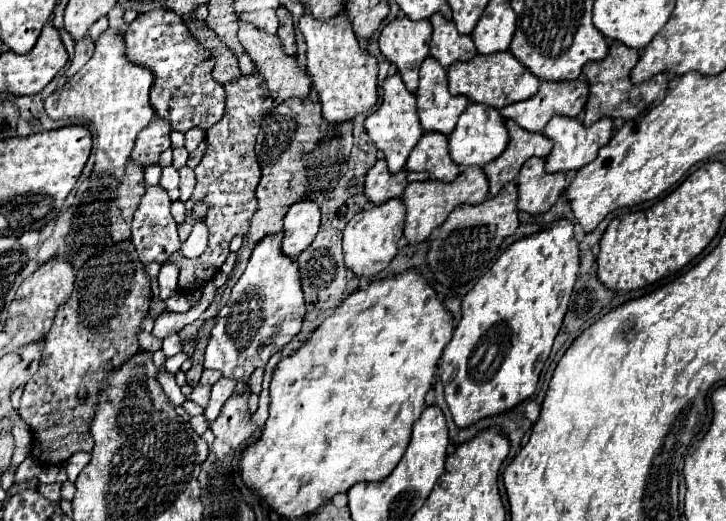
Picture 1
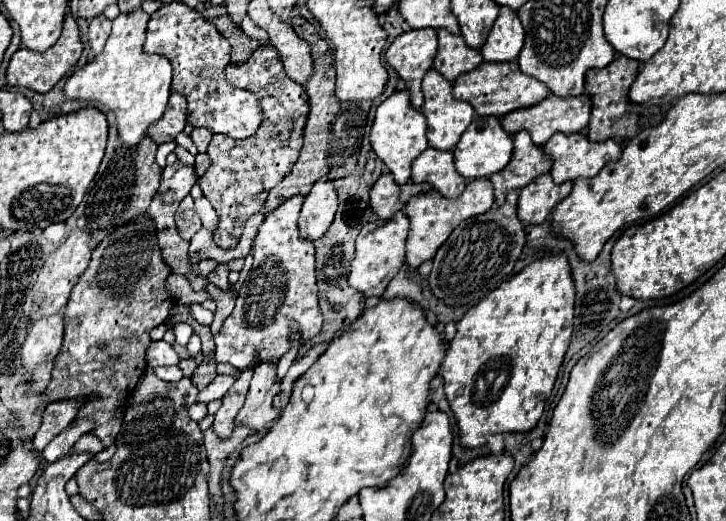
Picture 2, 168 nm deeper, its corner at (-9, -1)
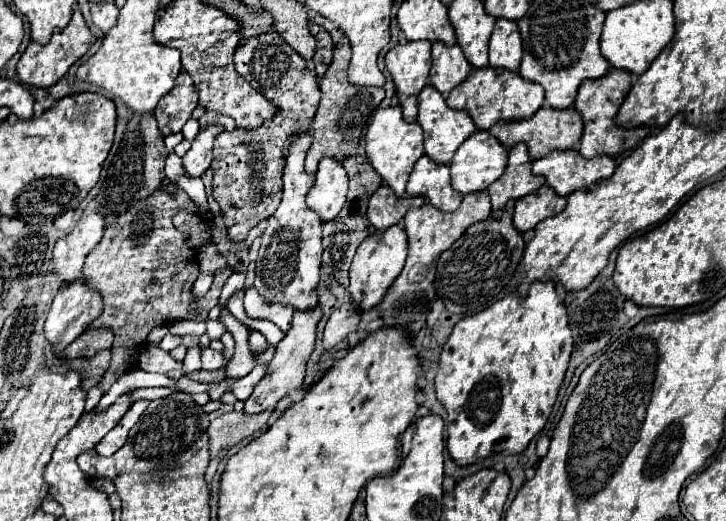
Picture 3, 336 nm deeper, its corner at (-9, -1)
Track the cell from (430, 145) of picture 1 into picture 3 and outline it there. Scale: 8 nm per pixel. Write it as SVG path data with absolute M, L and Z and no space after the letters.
M427 155L415 163L407 183L407 195L423 195L441 211L455 211L463 199L451 187L449 165L435 165Z

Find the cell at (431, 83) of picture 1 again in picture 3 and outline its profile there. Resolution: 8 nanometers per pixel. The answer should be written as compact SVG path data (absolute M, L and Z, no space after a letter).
M425 85L423 91L419 93L417 121L425 131L425 155L431 157L435 163L449 163L453 159L457 147L477 129L473 125L473 119L469 117L469 113L465 113L461 109L449 109L443 95L437 89L433 89L431 85Z

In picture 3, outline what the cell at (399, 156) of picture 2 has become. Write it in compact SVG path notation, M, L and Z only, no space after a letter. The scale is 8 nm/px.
M399 105L377 109L373 121L367 129L367 157L383 181L395 191L397 197L405 195L405 185L415 161L425 153L423 151L423 129L417 123L407 123L403 119L403 109Z

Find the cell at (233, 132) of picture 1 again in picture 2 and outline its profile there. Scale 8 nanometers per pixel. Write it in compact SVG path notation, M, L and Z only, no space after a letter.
M271 43L257 47L245 63L229 63L225 73L233 85L239 85L259 95L265 115L261 127L257 129L257 135L247 141L213 135L207 149L211 167L199 179L203 195L219 213L219 229L215 231L213 239L221 249L231 249L239 243L245 221L253 213L259 213L263 209L269 191L279 181L283 181L297 163L303 147L305 119L309 115L309 97L303 85L285 77L287 73L283 69L281 57Z

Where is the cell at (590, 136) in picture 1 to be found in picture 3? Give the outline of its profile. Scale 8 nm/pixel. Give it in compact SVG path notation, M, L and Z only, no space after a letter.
M555 149L549 155L533 161L533 173L543 175L547 185L559 195L569 195L575 189L597 183L599 179L611 177L615 161L611 157L585 159L575 149Z

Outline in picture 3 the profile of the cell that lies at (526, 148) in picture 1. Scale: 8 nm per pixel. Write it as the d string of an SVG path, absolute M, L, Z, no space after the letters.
M517 143L509 151L509 163L505 173L497 183L489 185L489 195L493 203L493 217L501 217L503 207L509 199L521 199L533 191L537 191L545 183L543 177L531 171L531 157L525 143Z

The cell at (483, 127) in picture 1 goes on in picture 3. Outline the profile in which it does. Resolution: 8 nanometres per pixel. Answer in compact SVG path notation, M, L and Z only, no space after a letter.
M475 131L453 155L451 185L459 193L485 191L507 167L507 149L489 131Z

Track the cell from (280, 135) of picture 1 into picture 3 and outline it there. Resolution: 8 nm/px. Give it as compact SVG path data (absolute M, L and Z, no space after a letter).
M343 37L333 53L333 61L329 65L329 69L325 71L325 75L319 79L319 91L321 91L321 103L319 109L315 113L315 119L311 123L311 137L313 143L309 147L307 159L305 159L305 169L309 171L309 175L317 173L317 163L323 157L349 157L357 151L359 145L359 137L363 133L365 123L369 121L371 113L375 111L375 107L379 105L379 101L385 97L383 89L377 87L355 87L347 81L347 63L351 59L351 47L349 41Z

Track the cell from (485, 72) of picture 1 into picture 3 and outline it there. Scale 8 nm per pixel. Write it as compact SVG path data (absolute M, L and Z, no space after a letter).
M481 67L481 69L473 69L471 75L449 93L447 105L453 109L465 109L473 117L479 129L489 129L499 119L509 121L509 119L531 117L537 109L543 107L543 89L533 81L521 79L517 71Z

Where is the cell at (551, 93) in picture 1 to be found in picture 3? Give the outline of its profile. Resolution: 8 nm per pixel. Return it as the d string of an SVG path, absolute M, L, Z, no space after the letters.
M541 107L529 119L521 119L521 121L499 121L497 125L493 125L489 129L489 133L493 137L497 137L505 147L513 147L519 141L527 143L531 159L537 159L537 157L547 155L553 149L571 149L571 147L575 147L577 141L583 135L583 121L581 121L581 113L577 113L575 107L569 107L569 109Z

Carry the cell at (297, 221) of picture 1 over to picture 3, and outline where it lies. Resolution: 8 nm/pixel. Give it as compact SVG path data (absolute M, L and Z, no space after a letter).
M333 157L321 159L315 185L307 193L309 209L313 209L325 223L339 215L345 197L347 197L347 173L343 165Z

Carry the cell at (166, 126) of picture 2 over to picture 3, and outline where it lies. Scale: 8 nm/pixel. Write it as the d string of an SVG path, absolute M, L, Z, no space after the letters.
M181 71L175 87L159 101L155 109L155 119L159 125L159 131L167 137L171 133L179 133L181 127L191 119L193 109L197 107L197 91L193 87L191 77Z

